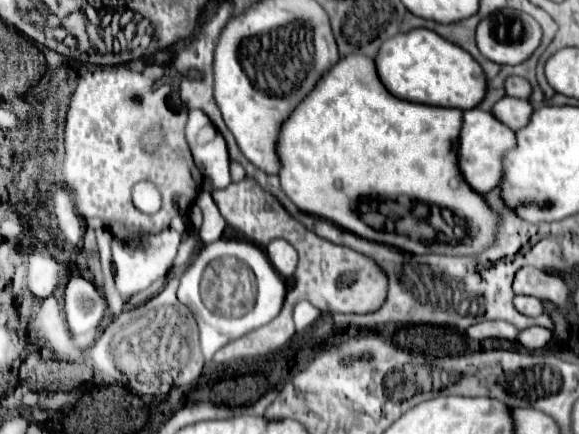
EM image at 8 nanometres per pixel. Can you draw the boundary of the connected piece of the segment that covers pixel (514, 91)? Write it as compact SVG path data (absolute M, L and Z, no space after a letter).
M507 77L505 79L505 91L509 97L519 97L519 99L529 99L531 95L531 85L523 77Z

